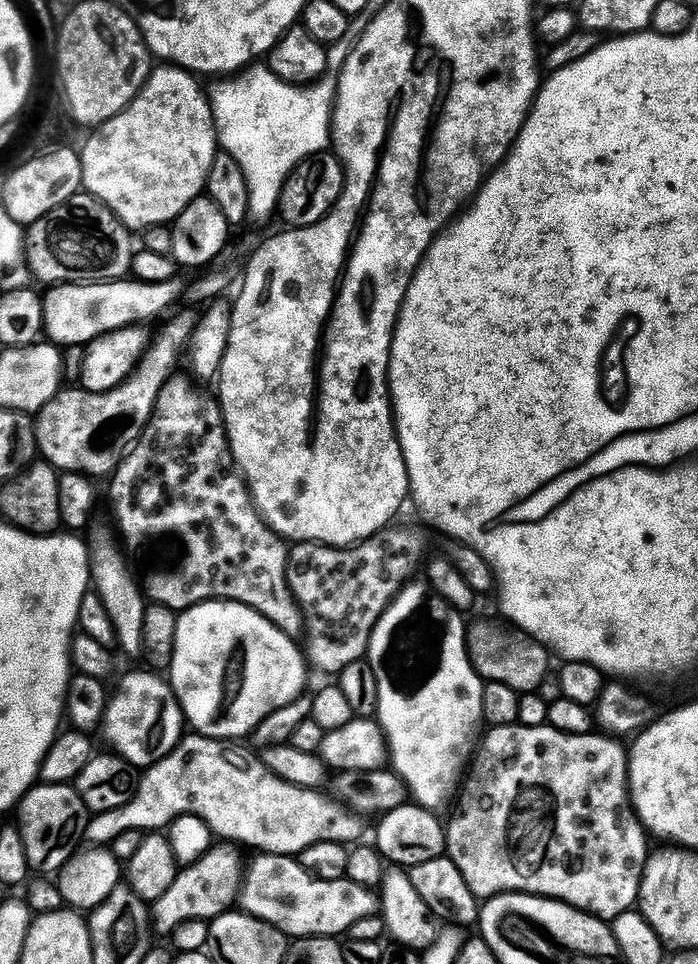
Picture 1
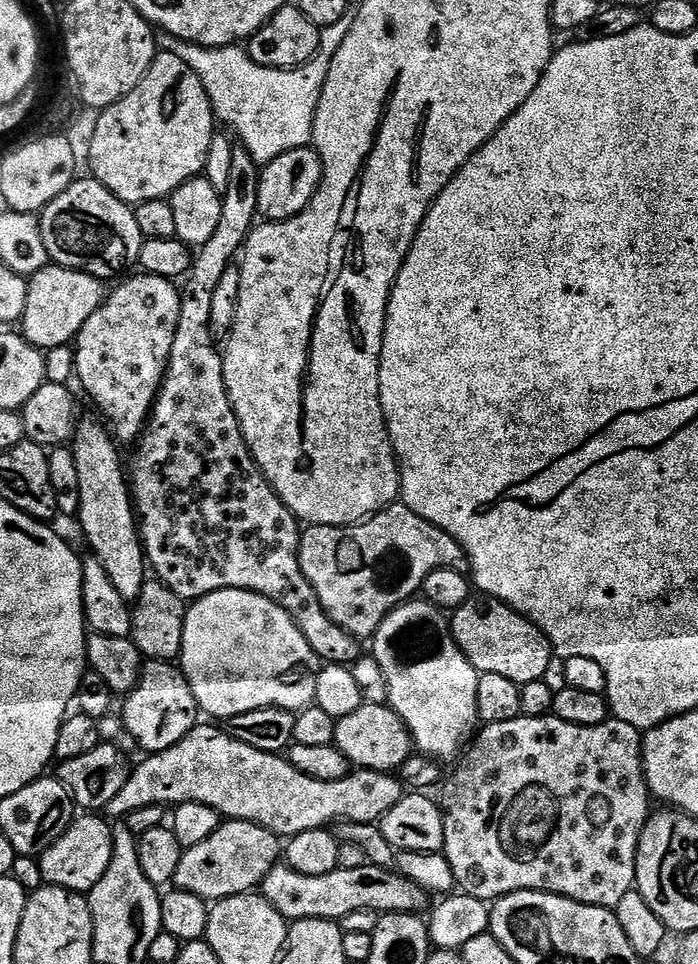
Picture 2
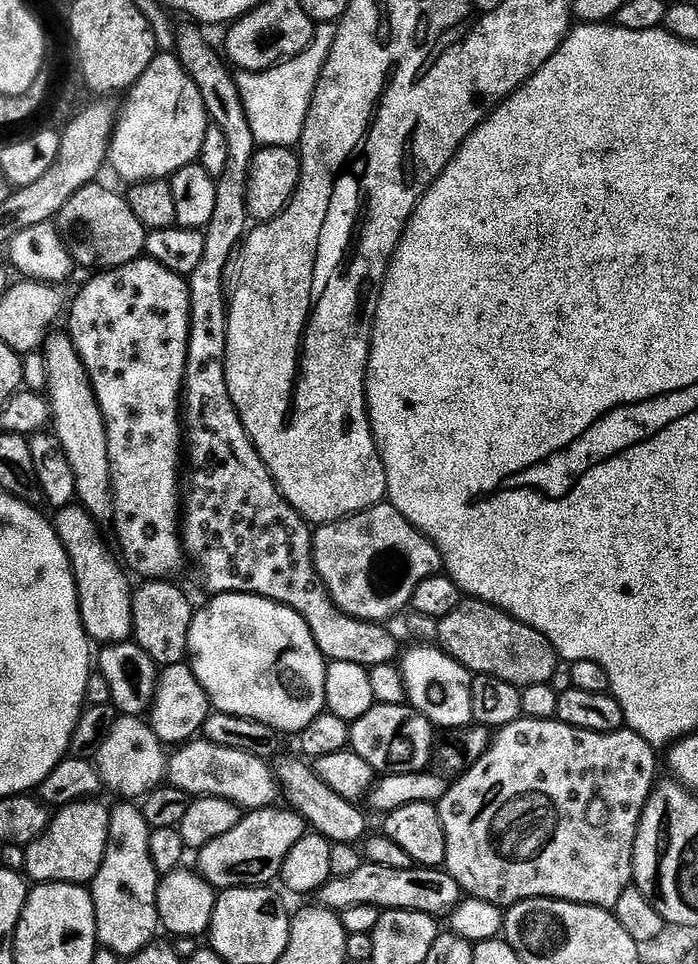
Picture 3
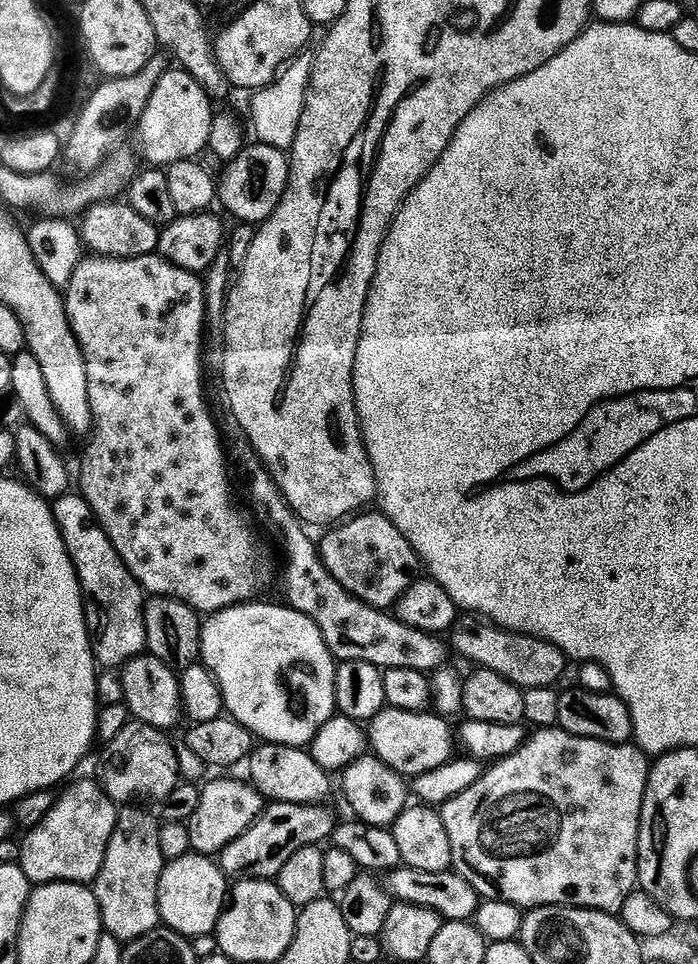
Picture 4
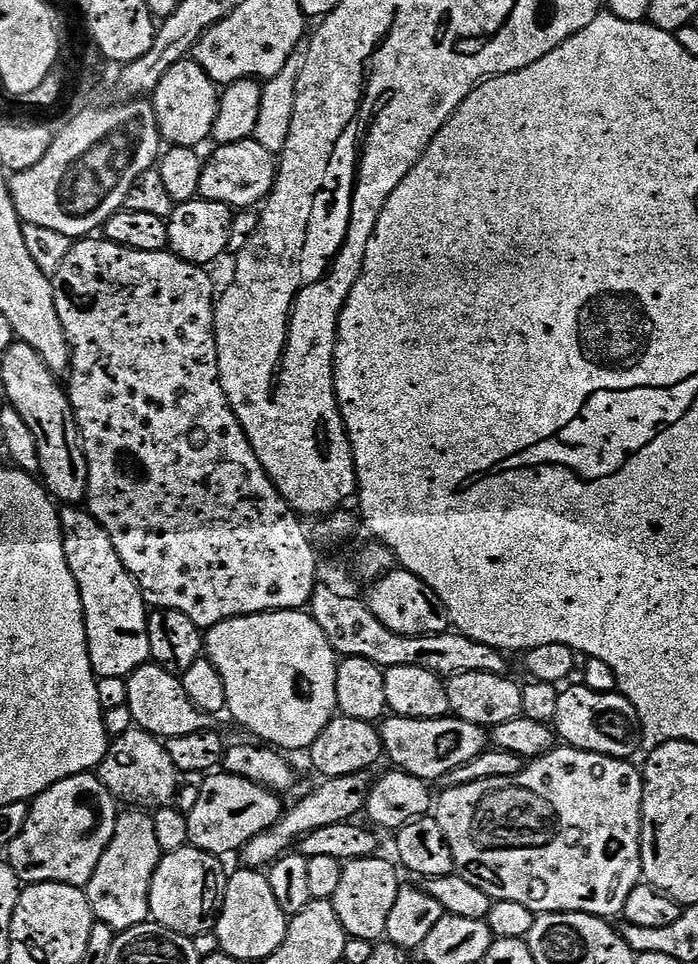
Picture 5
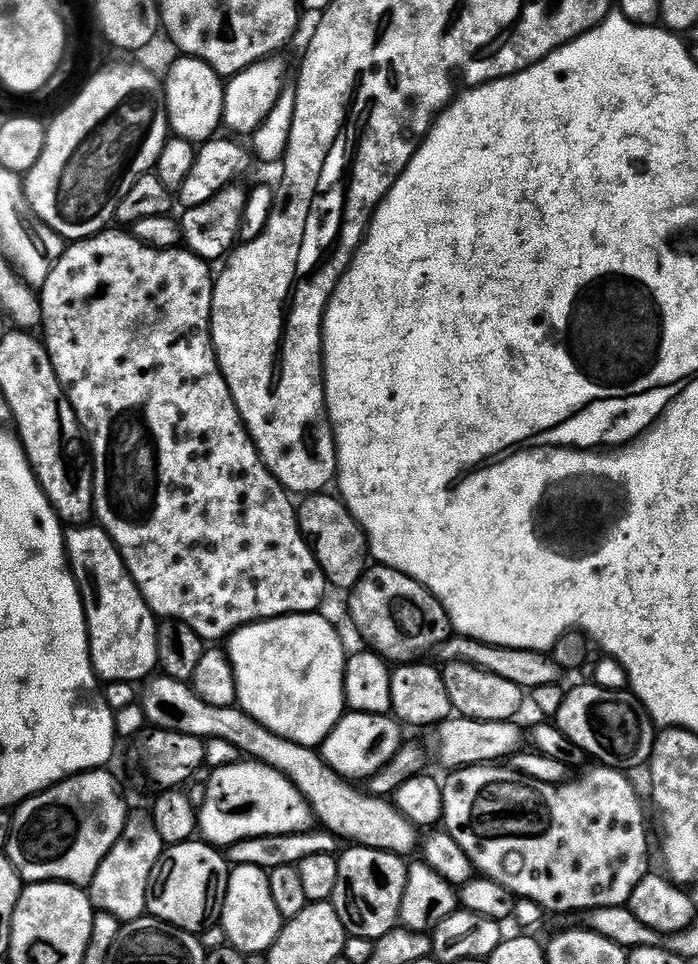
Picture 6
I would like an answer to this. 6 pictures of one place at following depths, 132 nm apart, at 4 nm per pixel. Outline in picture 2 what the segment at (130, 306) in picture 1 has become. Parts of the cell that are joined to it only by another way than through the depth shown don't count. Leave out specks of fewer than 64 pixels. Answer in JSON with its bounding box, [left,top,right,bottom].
[22,263,106,350]

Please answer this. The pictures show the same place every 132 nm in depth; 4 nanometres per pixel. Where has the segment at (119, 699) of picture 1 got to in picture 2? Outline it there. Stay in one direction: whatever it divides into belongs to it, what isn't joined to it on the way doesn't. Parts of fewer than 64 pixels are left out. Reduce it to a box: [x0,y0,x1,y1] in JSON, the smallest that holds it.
[124,660,198,754]

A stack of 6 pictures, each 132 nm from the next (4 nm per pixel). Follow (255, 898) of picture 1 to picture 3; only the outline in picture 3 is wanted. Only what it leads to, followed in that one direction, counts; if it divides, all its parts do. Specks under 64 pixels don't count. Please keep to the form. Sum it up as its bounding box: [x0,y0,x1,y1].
[319,862,462,918]

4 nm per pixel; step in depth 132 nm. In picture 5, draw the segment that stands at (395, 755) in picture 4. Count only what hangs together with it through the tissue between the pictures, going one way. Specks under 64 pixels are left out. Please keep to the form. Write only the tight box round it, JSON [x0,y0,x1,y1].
[382,715,485,782]

